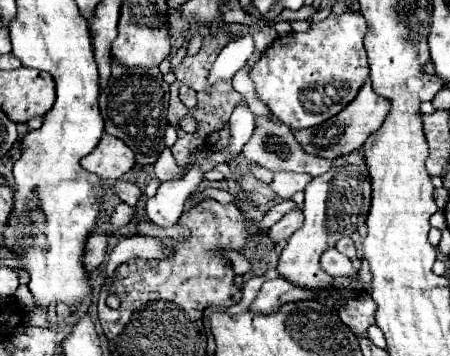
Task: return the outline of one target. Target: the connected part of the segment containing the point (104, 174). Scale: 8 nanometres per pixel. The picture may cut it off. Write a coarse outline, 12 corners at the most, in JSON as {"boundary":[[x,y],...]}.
{"boundary":[[104,134],[82,166],[104,180],[118,180],[136,154]]}

